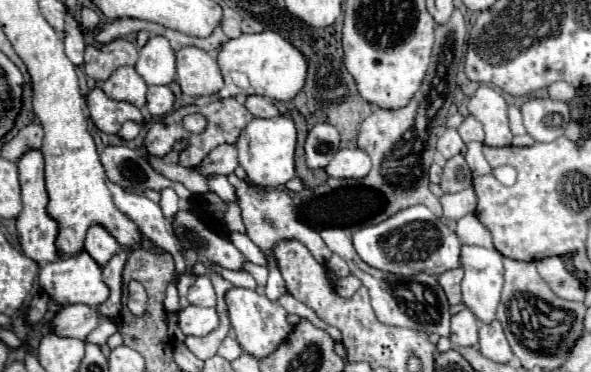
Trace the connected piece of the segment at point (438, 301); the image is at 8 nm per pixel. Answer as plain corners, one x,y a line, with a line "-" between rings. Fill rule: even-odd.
326,228
320,232
320,236
334,254
338,254
340,258
346,260
346,264
350,266
350,272
370,290
372,308
380,322
390,324
390,326
404,326
404,328
412,328
412,330
424,330
424,332
436,332
440,336
450,336
448,300
446,300
442,286
438,284
438,276
430,276
430,284
428,284
428,278
420,276
420,274
404,278
404,276
396,276
392,272
382,272
382,270
368,266
356,254
356,250
352,246
352,234
348,228
-
428,286
430,286
430,300
420,298
420,296
428,296

